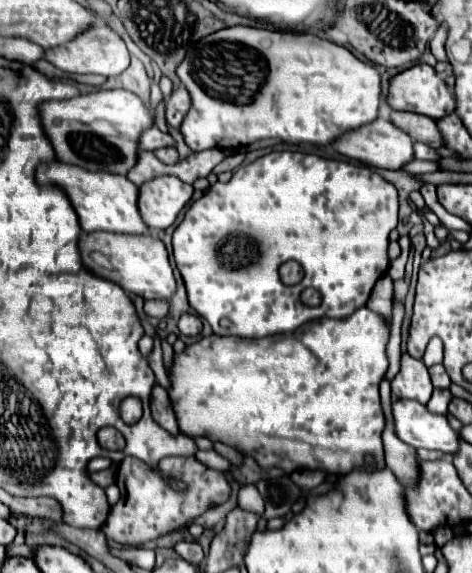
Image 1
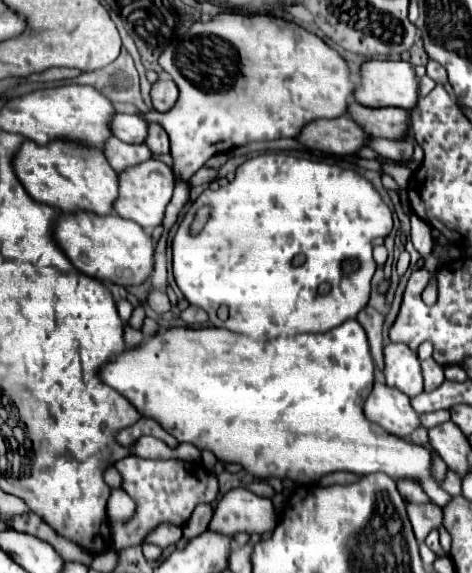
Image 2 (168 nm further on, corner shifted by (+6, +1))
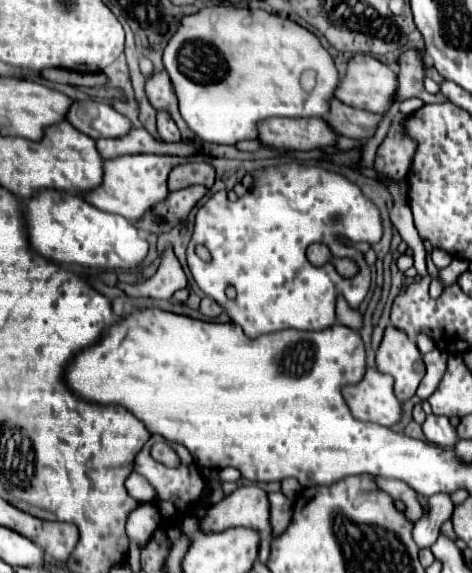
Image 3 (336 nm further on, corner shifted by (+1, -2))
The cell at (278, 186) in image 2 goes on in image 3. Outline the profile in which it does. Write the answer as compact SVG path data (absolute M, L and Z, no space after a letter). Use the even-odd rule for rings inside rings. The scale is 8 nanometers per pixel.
M280 165L270 169L256 171L256 185L238 201L230 201L226 191L214 193L206 205L202 205L196 213L196 223L192 231L192 239L188 245L188 265L198 283L198 287L212 299L216 299L224 311L230 315L234 323L238 323L248 337L258 337L262 333L274 333L282 329L308 329L320 331L336 323L336 299L342 295L350 307L358 307L368 293L370 287L370 269L360 251L344 245L342 239L348 241L368 241L378 243L382 237L382 221L378 209L362 195L362 191L332 171L322 167L304 167L304 165ZM312 243L324 243L330 247L334 257L352 257L358 255L358 273L352 279L342 277L332 263L324 267L314 267L306 259L306 249ZM204 245L212 261L204 263L196 255L196 247ZM232 283L236 287L236 297L226 297L226 285Z

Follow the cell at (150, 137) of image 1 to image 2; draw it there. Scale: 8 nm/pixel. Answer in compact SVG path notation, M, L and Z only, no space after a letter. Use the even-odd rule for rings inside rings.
M117 114L111 120L111 132L115 138L129 144L143 144L147 138L147 122L139 116Z

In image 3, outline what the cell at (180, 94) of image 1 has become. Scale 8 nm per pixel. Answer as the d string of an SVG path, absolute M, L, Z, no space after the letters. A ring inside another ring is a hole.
M154 71L146 79L144 91L146 91L146 97L148 97L148 101L154 109L168 109L170 115L172 115L174 109L178 111L178 101L176 101L176 95L174 95L174 87L172 87L172 81L170 81L166 71Z

